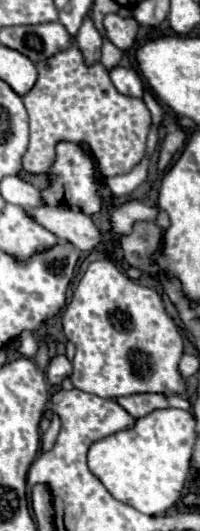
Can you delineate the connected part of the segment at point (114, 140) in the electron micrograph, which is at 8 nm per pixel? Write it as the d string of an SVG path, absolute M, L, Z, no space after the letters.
M72 45L52 59L38 63L38 81L24 95L24 107L30 119L30 145L22 157L22 167L28 173L48 171L56 139L72 139L86 145L104 177L128 173L146 151L146 139L152 125L152 115L144 101L120 95L108 77L102 63L86 67L80 49Z

